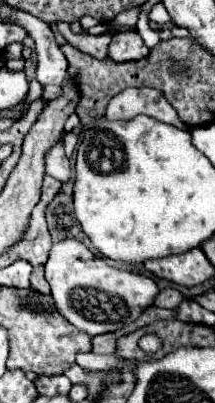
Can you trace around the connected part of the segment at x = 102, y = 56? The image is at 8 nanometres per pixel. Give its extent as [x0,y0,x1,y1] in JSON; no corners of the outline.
[57,22,113,60]

